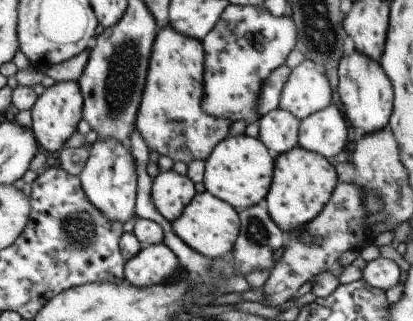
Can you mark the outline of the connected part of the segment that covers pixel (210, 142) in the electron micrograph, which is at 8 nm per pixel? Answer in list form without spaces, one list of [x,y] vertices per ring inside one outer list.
[[[168,24],[157,31],[149,60],[145,87],[135,120],[135,127],[142,133],[148,148],[160,155],[169,156],[174,162],[188,164],[192,160],[206,160],[218,143],[228,138],[232,123],[206,114],[201,107],[203,91],[204,49],[200,39],[186,36]]]

